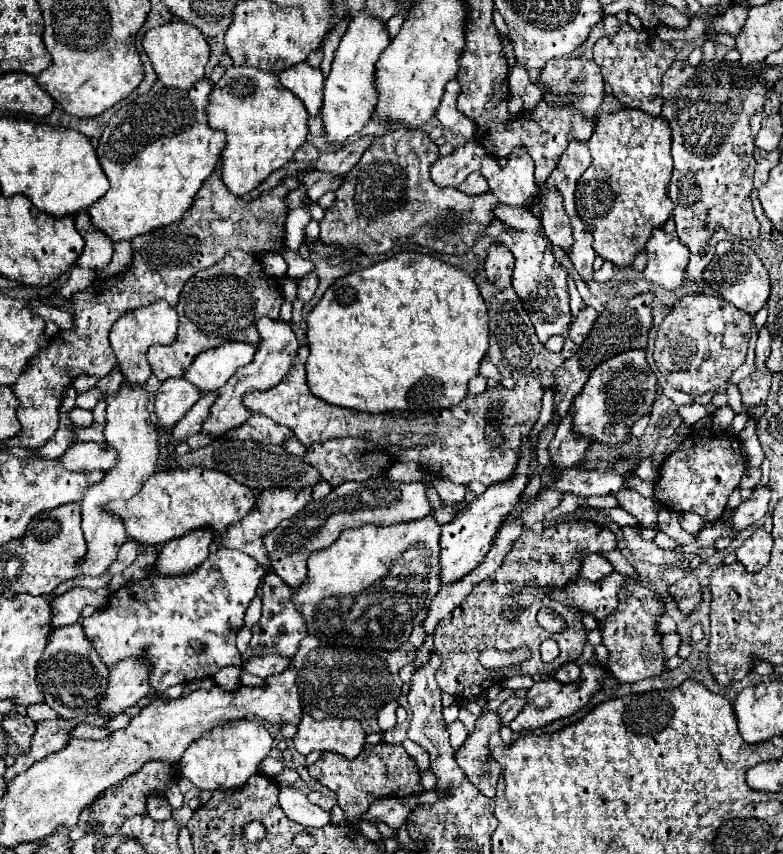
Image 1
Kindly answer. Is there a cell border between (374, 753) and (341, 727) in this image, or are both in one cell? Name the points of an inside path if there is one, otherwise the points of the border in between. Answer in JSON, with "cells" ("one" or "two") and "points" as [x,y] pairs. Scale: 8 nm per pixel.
{"cells":"two","points":[[324,753],[336,752],[345,756],[345,758],[355,759],[361,755],[366,744]]}

